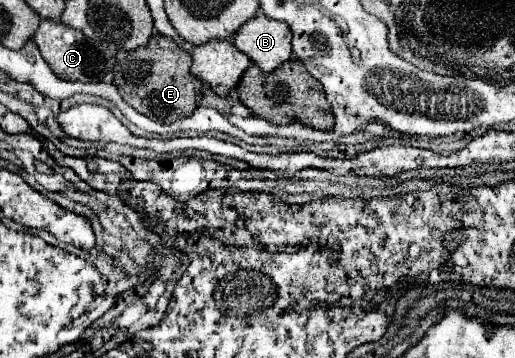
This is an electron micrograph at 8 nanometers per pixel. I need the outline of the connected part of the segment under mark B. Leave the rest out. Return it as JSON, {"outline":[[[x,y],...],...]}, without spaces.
{"outline":[[[256,16],[236,32],[234,46],[244,52],[260,70],[274,72],[290,58],[290,40],[292,32],[288,24],[270,20],[266,16]]]}

